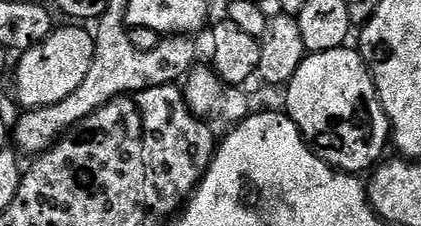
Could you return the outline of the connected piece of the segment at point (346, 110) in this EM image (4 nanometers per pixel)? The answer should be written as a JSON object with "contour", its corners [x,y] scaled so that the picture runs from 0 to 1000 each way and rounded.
{"contour":[[[824,199],[779,217],[779,235],[729,239],[686,367],[677,376],[675,407],[677,504],[708,558],[708,580],[736,637],[739,659],[786,739],[800,739],[803,752],[824,765],[862,765],[860,757],[869,752],[876,761],[910,699],[905,686],[917,668],[917,633],[922,650],[931,615],[926,540],[912,500],[912,465],[893,412],[888,350],[879,336],[874,288],[860,261],[857,226]]]}

